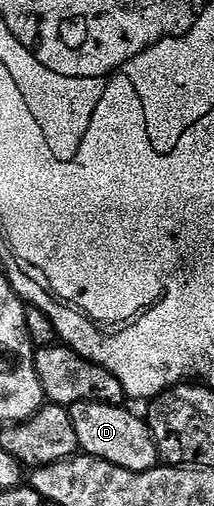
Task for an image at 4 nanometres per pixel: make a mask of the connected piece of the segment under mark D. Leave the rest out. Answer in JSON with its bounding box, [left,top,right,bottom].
[68,401,158,471]

